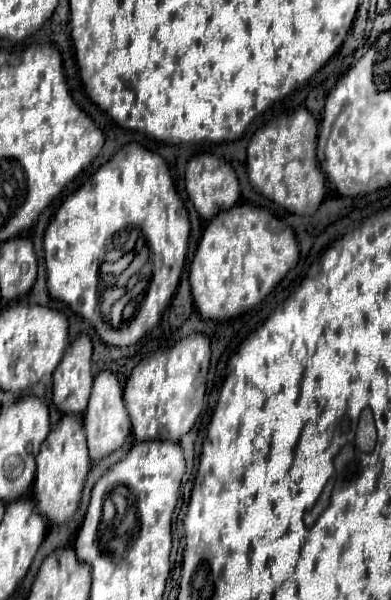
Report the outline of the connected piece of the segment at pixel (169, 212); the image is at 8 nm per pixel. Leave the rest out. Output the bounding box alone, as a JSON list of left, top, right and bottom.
[43,143,191,347]

